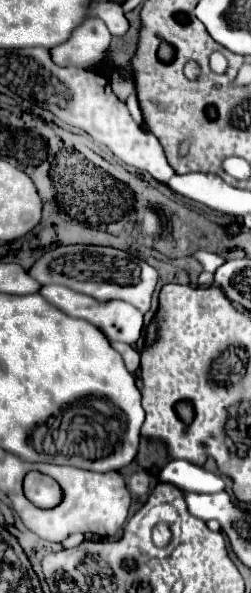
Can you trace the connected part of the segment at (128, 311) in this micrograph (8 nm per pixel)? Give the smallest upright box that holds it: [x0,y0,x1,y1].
[40,284,144,346]

